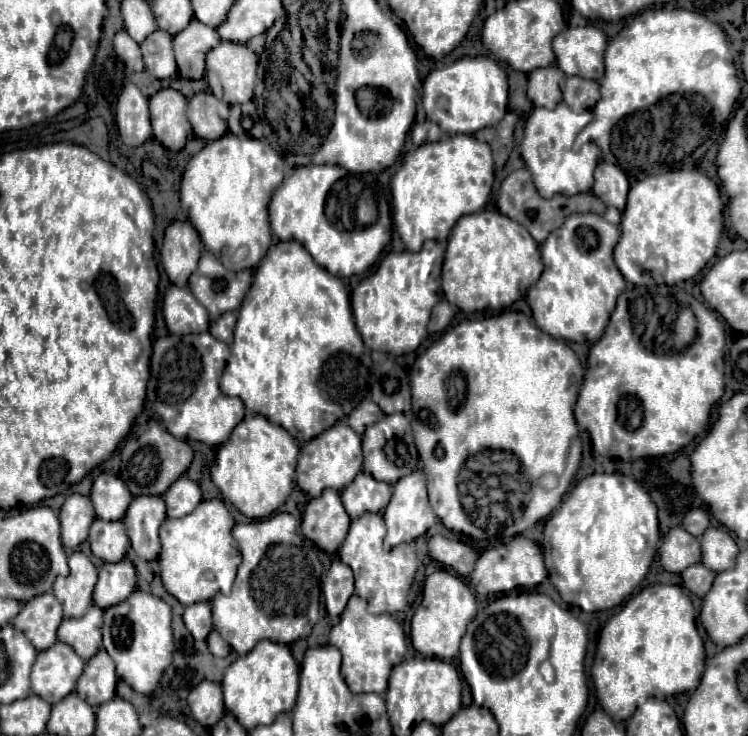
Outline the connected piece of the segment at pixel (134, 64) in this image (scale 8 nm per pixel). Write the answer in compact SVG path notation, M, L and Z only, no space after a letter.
M126 30L116 32L114 36L114 50L116 54L124 60L124 64L136 72L144 70L144 62L142 62L142 54L140 54L140 46L126 34Z

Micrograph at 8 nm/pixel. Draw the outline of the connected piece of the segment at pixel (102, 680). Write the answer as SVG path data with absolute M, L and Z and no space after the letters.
M100 648L98 654L86 662L86 668L78 678L76 692L96 708L116 696L116 682L118 678L114 672L114 660L106 654L104 648Z

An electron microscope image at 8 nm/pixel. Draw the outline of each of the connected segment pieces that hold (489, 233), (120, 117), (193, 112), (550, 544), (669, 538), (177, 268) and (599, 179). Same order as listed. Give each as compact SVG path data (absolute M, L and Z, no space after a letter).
M482 210L462 216L452 228L442 266L441 289L444 298L462 312L506 308L525 295L543 268L539 246L524 226L498 210Z
M126 84L118 98L116 126L126 146L142 146L152 136L148 98L142 96L136 84Z
M200 92L188 100L188 120L198 138L218 140L226 134L228 106L214 98L210 92Z
M590 474L582 478L564 498L562 506L552 512L544 526L544 562L550 582L562 600L580 606L584 612L600 612L621 605L641 585L660 540L656 506L647 490L624 474Z
M676 526L664 536L660 548L660 564L668 572L682 572L686 566L700 562L700 542L684 528Z
M176 220L166 228L164 244L160 248L160 260L172 284L186 288L188 276L198 268L200 250L202 242L188 220Z
M600 160L594 170L592 192L598 198L602 198L602 202L606 202L606 206L616 206L622 212L626 206L628 178L616 164Z

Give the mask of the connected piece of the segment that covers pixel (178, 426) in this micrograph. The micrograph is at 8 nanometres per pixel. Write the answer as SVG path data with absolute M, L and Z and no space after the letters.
M210 332L180 338L168 334L154 342L148 392L154 392L154 408L170 434L182 440L220 446L230 436L230 430L234 430L234 426L244 418L244 404L226 398L218 386L228 356L230 348Z

